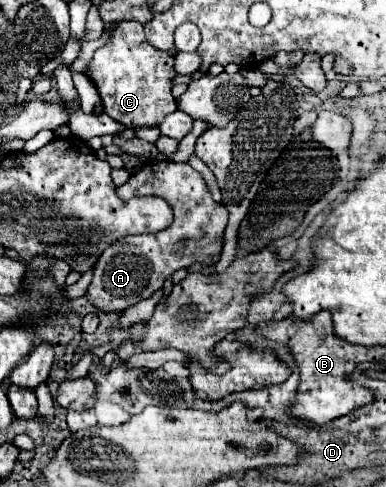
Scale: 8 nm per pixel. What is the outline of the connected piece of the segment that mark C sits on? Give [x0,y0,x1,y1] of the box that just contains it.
[87,22,177,128]

